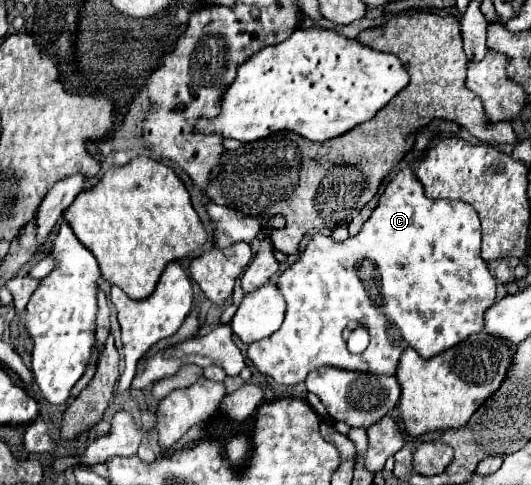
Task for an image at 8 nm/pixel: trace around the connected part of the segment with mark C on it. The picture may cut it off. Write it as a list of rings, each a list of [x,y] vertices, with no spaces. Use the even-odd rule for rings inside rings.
[[[404,168],[396,174],[396,178],[388,184],[388,188],[384,190],[382,198],[380,198],[380,204],[376,206],[374,214],[364,222],[362,230],[358,232],[358,236],[354,238],[348,238],[344,242],[334,242],[330,236],[324,236],[324,234],[314,234],[308,242],[308,246],[298,254],[298,260],[286,268],[280,278],[278,278],[278,290],[280,294],[284,296],[286,300],[286,316],[284,316],[284,322],[282,326],[270,334],[268,338],[262,338],[260,342],[252,342],[252,346],[248,346],[248,358],[252,360],[252,364],[266,376],[274,378],[278,384],[286,384],[286,386],[294,386],[294,384],[300,384],[306,380],[306,376],[320,368],[320,366],[332,366],[332,368],[344,368],[344,370],[354,370],[354,372],[372,372],[372,374],[394,374],[396,372],[396,364],[402,356],[402,352],[406,348],[414,348],[422,358],[432,358],[456,344],[460,344],[464,338],[472,336],[474,332],[478,334],[482,328],[484,328],[484,312],[494,304],[494,298],[496,298],[496,282],[494,282],[494,276],[488,272],[488,266],[486,262],[480,258],[480,220],[478,220],[478,214],[476,210],[470,206],[470,204],[464,204],[464,202],[458,202],[458,200],[432,200],[432,198],[426,198],[424,194],[424,186],[422,182],[414,176],[414,172],[410,168]],[[348,322],[360,322],[368,328],[368,334],[370,334],[370,344],[368,348],[362,352],[362,354],[352,354],[348,348],[346,348],[346,340],[342,336],[342,332],[346,330]]]

